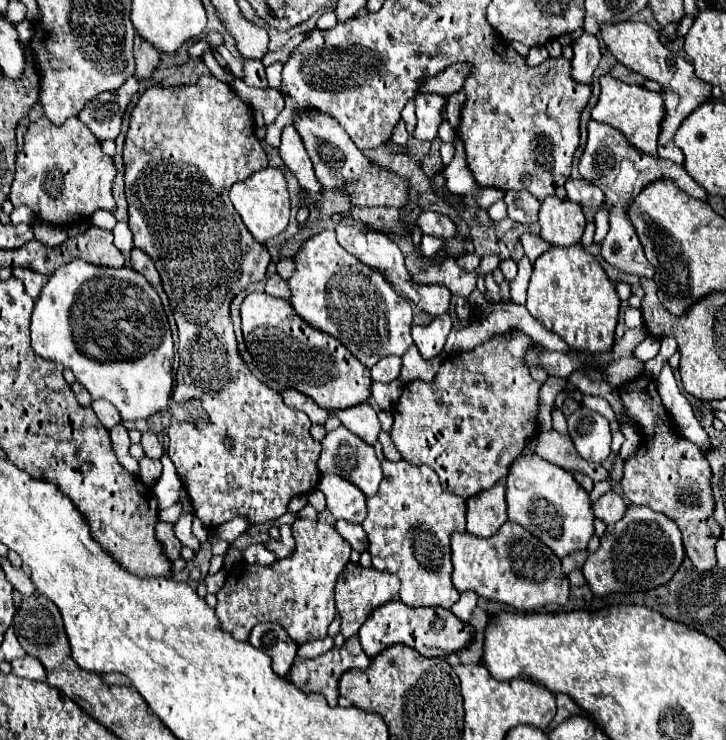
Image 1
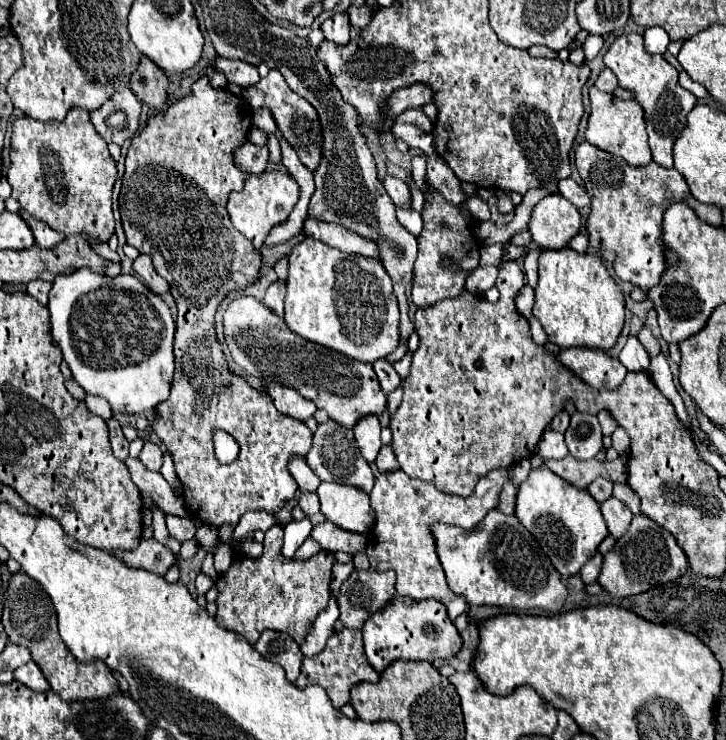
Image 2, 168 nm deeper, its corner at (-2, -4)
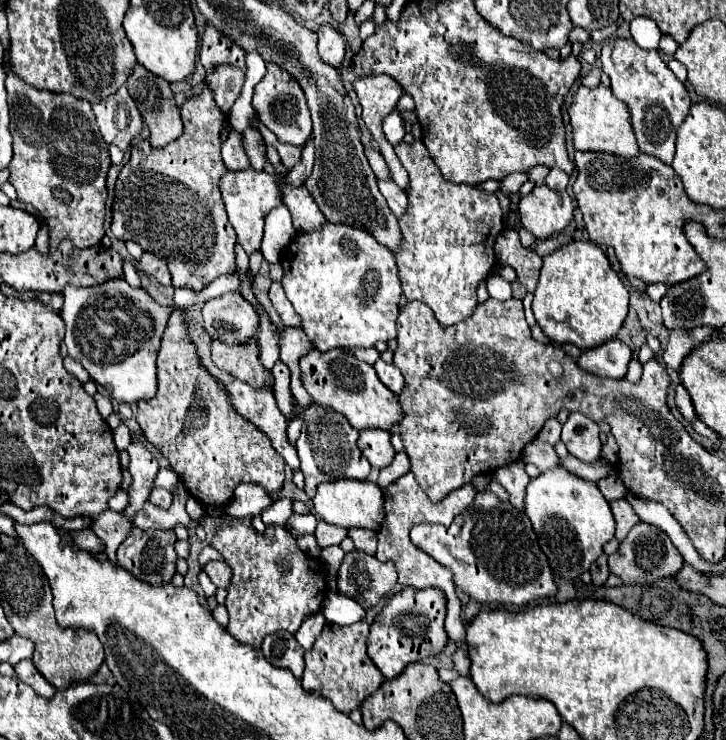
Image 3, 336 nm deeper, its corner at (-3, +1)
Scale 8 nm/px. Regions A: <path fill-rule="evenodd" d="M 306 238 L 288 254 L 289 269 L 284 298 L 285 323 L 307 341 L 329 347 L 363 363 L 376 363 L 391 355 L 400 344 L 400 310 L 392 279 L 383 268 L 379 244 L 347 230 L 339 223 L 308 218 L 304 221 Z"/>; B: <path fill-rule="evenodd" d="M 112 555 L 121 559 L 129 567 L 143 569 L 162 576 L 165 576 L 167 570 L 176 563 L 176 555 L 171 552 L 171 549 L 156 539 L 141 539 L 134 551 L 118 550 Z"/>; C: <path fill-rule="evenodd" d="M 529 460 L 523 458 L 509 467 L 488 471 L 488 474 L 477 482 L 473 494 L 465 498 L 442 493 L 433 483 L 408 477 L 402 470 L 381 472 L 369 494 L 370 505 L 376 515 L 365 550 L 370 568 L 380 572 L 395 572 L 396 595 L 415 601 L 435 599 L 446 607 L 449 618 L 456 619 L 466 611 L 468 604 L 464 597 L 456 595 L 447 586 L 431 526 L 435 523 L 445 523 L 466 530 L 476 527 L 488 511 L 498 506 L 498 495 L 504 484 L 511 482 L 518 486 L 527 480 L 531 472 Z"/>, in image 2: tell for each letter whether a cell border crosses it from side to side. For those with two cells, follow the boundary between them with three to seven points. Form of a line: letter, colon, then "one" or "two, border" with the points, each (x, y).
A: two, border (306, 236), (309, 235), (348, 254), (366, 255), (381, 262)
B: one
C: one

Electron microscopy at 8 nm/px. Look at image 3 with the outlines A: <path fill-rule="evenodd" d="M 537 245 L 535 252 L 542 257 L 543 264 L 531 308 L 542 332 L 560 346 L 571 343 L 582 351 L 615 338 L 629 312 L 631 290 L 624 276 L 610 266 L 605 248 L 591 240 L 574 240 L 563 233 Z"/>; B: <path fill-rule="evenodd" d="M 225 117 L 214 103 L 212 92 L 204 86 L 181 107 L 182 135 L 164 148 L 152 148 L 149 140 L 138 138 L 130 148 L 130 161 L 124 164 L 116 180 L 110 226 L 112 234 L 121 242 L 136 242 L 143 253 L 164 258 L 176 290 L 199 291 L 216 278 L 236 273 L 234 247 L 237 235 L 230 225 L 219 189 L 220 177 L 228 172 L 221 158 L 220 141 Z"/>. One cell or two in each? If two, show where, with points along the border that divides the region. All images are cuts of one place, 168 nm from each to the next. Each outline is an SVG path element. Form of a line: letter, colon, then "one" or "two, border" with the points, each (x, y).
A: two, border (572, 239), (559, 245), (542, 257)
B: one

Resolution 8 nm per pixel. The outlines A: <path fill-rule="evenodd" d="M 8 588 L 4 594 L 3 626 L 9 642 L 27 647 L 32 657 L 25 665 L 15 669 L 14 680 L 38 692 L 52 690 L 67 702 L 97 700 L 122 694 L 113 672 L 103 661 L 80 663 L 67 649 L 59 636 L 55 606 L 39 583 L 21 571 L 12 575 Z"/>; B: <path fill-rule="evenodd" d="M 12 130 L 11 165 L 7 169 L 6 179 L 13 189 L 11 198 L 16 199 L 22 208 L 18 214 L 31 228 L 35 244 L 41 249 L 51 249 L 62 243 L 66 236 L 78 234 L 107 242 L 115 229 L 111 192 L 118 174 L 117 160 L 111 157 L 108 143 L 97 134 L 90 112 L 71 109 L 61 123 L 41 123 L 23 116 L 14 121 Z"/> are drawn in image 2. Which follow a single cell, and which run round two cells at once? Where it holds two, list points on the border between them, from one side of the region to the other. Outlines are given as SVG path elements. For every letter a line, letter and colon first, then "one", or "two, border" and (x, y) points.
A: two, border (31, 660), (42, 672), (50, 689)
B: two, border (22, 210), (26, 210), (32, 216), (59, 230), (65, 236)

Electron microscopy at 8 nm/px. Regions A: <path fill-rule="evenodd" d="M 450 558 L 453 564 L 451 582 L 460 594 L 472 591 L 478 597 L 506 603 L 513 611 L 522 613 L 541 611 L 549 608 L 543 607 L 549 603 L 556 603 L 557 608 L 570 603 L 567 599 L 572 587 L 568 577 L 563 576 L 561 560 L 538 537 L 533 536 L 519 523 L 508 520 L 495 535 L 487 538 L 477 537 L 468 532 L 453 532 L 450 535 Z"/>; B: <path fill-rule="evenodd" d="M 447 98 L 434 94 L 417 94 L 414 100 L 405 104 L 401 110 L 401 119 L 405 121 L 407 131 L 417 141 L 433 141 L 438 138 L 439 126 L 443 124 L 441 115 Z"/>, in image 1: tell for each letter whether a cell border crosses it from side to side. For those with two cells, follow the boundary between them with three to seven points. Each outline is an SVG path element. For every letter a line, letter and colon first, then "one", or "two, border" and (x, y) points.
A: one
B: two, border (414, 100), (415, 122), (412, 134)

